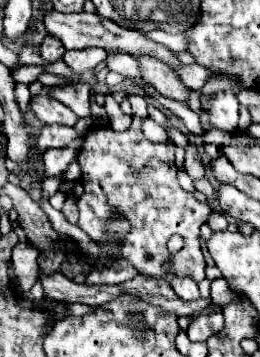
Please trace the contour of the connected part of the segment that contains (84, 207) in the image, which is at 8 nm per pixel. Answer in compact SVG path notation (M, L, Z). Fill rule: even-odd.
M129 96L129 102L133 106L133 124L127 132L113 132L109 128L97 128L97 130L89 130L85 140L83 140L83 148L79 152L77 162L81 164L81 172L83 172L83 188L85 194L79 198L77 206L79 206L79 228L89 234L91 240L95 240L99 246L107 244L107 222L111 220L111 210L119 208L121 216L125 220L129 220L131 224L131 232L127 234L123 246L119 248L121 258L125 258L127 262L131 262L137 272L147 274L147 276L155 276L155 278L169 278L171 274L175 276L191 276L193 280L201 282L205 278L205 256L201 252L201 244L199 244L199 228L207 222L209 214L213 212L209 204L201 204L197 202L197 198L191 192L185 192L179 182L177 182L177 166L175 166L175 144L153 144L149 142L143 132L141 132L141 118L147 116L147 102L143 96ZM179 234L184 238L184 246L178 252L171 254L167 250L167 240ZM165 264L171 264L169 270L165 268Z

